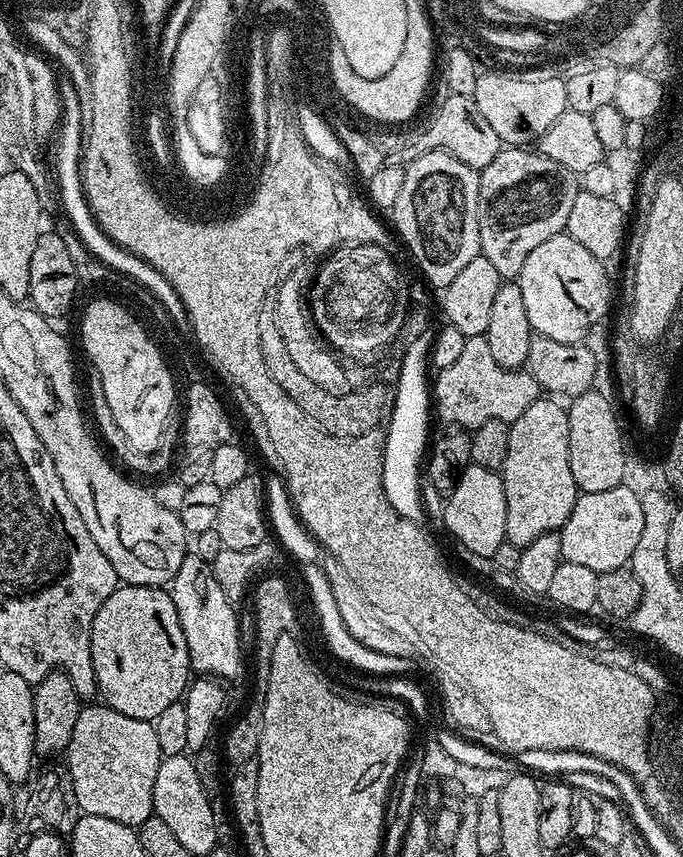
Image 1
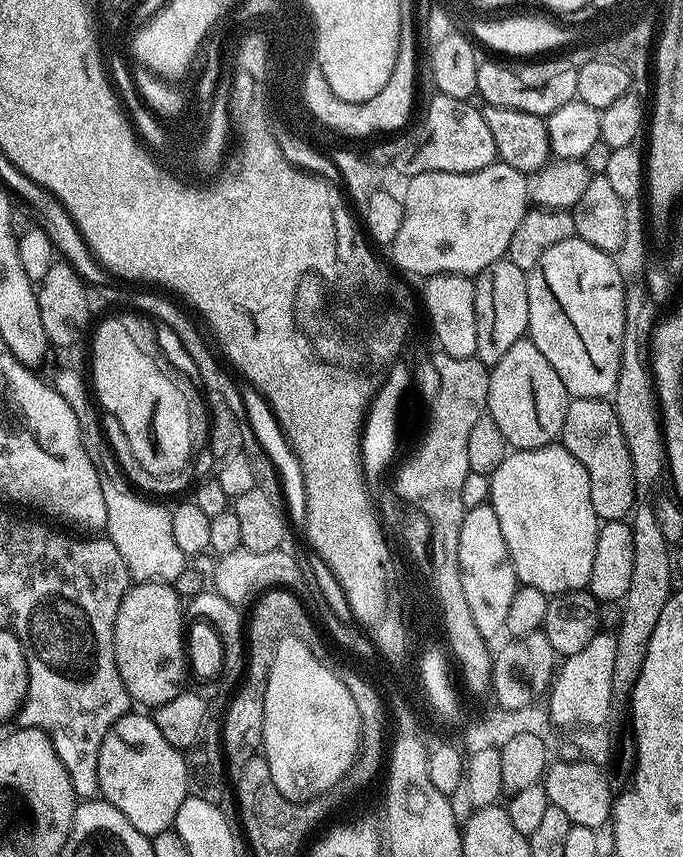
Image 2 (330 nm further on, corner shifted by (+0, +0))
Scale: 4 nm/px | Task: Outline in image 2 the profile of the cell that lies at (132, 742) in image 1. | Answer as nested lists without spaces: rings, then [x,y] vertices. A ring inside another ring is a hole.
[[[136,712],[118,718],[102,738],[102,750],[98,750],[99,795],[110,806],[122,810],[134,830],[151,838],[175,825],[178,806],[190,794],[188,775],[184,752],[162,738],[162,730],[158,730],[151,715],[139,716]]]

